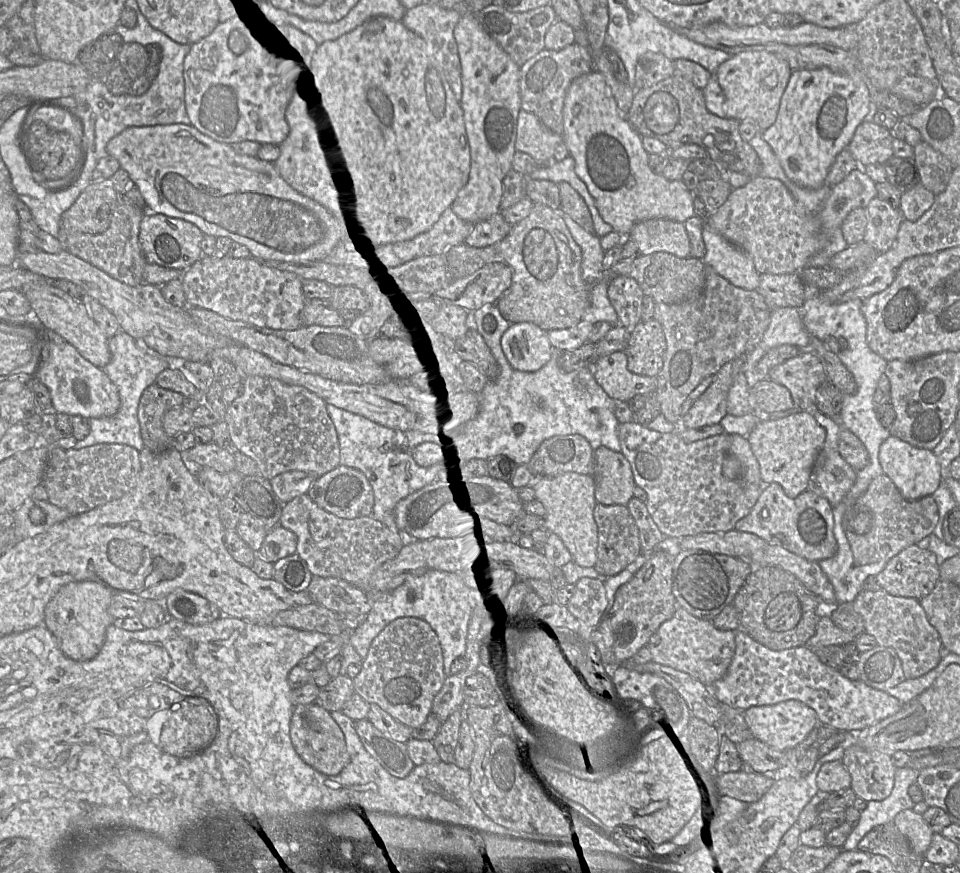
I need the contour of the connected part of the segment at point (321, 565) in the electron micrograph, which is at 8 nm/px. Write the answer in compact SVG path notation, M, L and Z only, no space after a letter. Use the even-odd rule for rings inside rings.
M307 494L300 495L284 504L280 525L297 536L296 554L306 563L313 576L339 578L365 593L381 592L371 590L370 578L385 562L394 559L405 545L399 532L392 532L373 517L363 516L354 519L337 517L320 508Z

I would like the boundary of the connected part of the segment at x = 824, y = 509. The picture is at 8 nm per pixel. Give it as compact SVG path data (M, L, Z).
M777 483L763 485L763 490L748 515L740 519L734 530L748 532L768 544L777 544L809 561L819 562L836 555L833 507L829 501L808 489L796 498L789 498Z

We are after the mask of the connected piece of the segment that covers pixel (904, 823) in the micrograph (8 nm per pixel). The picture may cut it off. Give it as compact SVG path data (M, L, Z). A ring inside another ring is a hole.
M912 809L902 810L895 816L893 823L908 839L916 853L920 855L926 853L934 833L921 814L915 813Z

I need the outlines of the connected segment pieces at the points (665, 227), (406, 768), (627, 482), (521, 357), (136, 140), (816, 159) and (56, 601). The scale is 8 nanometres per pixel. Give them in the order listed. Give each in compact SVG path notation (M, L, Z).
M639 221L624 238L631 239L641 255L666 252L679 258L691 257L691 245L684 224L676 221Z
M368 719L354 721L354 727L365 749L388 773L402 778L414 768L406 743L394 740Z
M600 446L594 450L595 499L603 505L625 505L634 497L633 473L621 452Z
M531 322L510 324L501 337L501 347L511 367L523 372L537 371L553 357L547 331Z
M168 124L155 126L129 127L120 134L112 138L107 144L107 154L111 155L120 163L120 167L126 170L135 185L143 195L147 207L143 211L145 215L164 214L172 218L180 218L196 225L204 234L214 237L229 237L233 241L245 245L251 256L259 261L285 261L291 263L308 263L311 261L323 260L326 256L333 253L336 248L348 236L332 219L328 211L319 203L308 198L290 185L280 176L274 163L260 160L258 157L238 154L232 145L217 141L210 136L200 132L192 124Z
M829 68L793 71L781 98L776 121L762 131L763 140L770 146L786 176L796 185L806 189L818 189L825 184L828 171L836 156L847 149L854 132L869 111L871 97L868 79L838 74Z
M76 581L64 585L49 601L43 624L57 639L63 654L75 661L94 658L104 644L107 628L115 624L108 608L113 591L93 581Z

